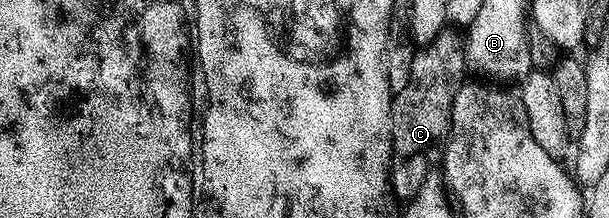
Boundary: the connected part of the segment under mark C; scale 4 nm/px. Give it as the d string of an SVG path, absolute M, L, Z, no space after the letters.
M454 29L441 31L432 42L419 46L413 52L411 73L404 89L393 92L390 101L390 132L392 133L393 155L390 156L390 187L393 194L399 195L402 201L410 200L424 185L430 171L435 170L434 163L443 158L446 143L450 139L452 125L452 105L456 101L456 93L467 82L466 44L461 34L457 35Z

